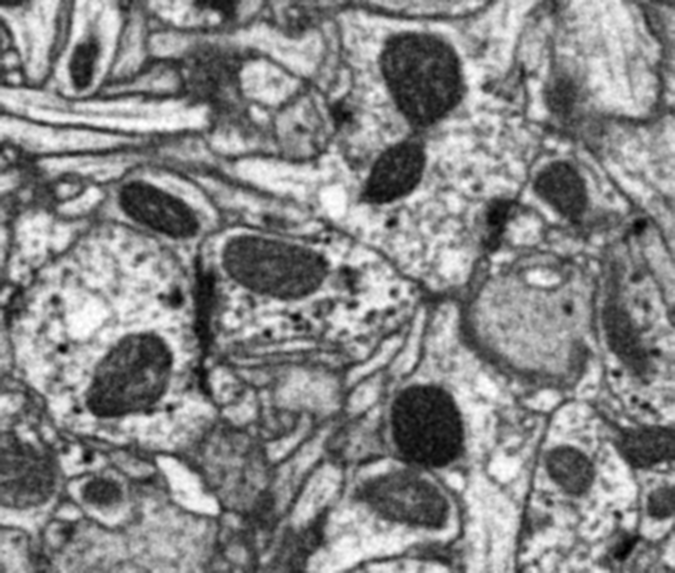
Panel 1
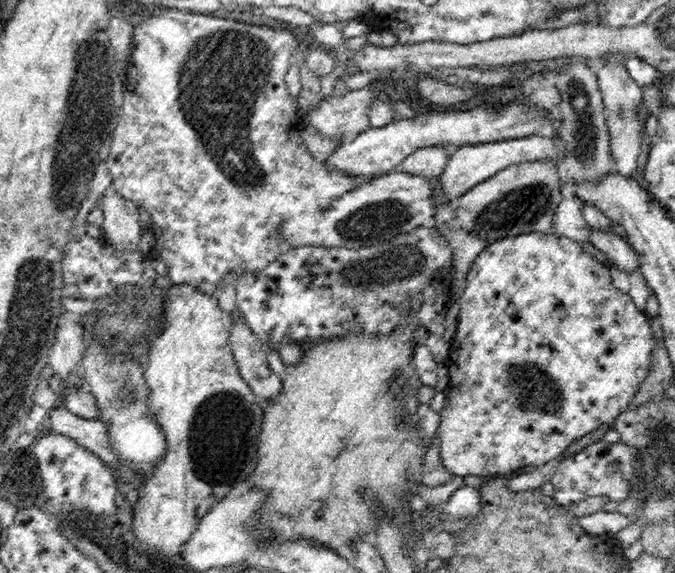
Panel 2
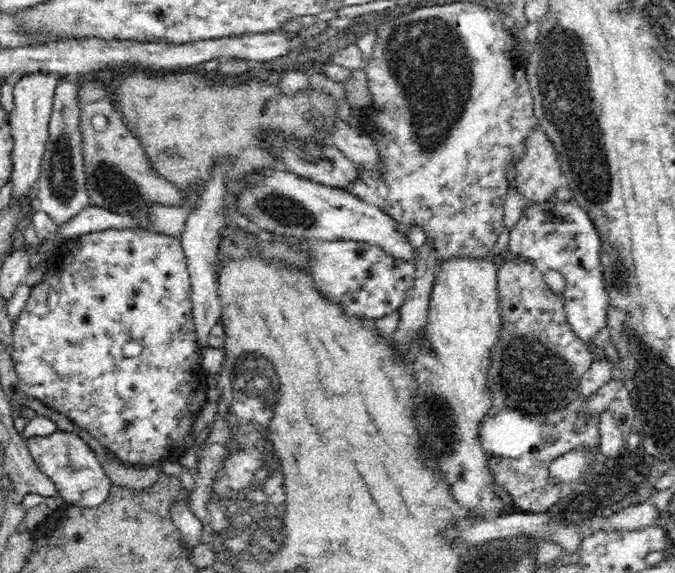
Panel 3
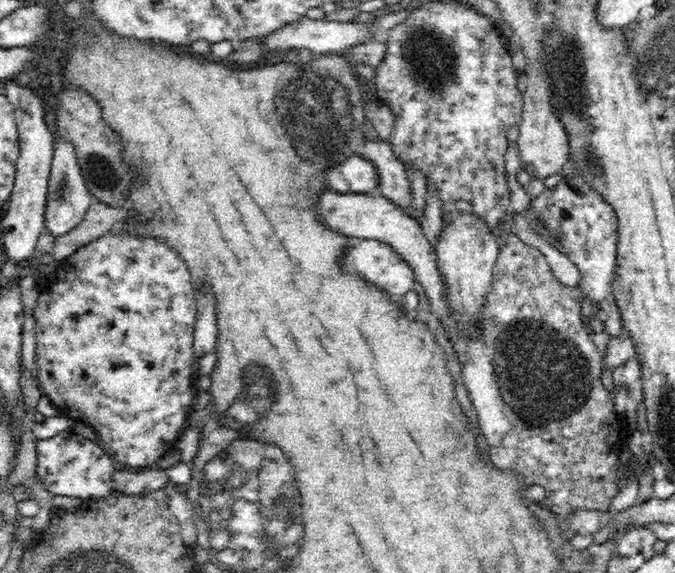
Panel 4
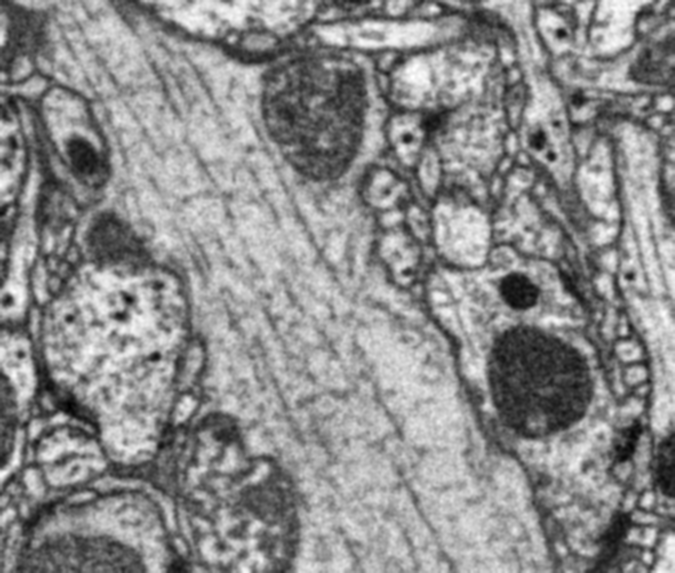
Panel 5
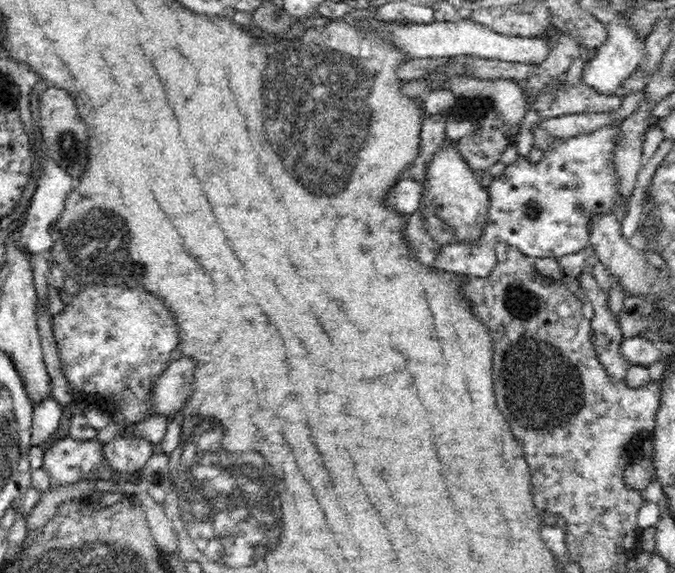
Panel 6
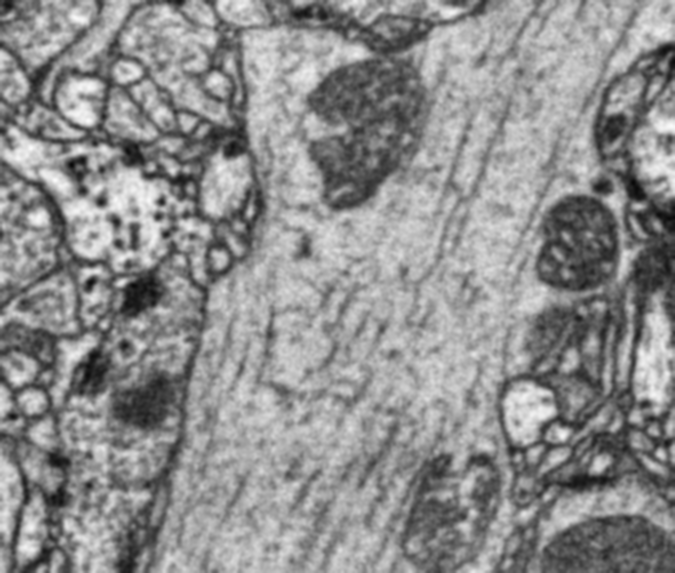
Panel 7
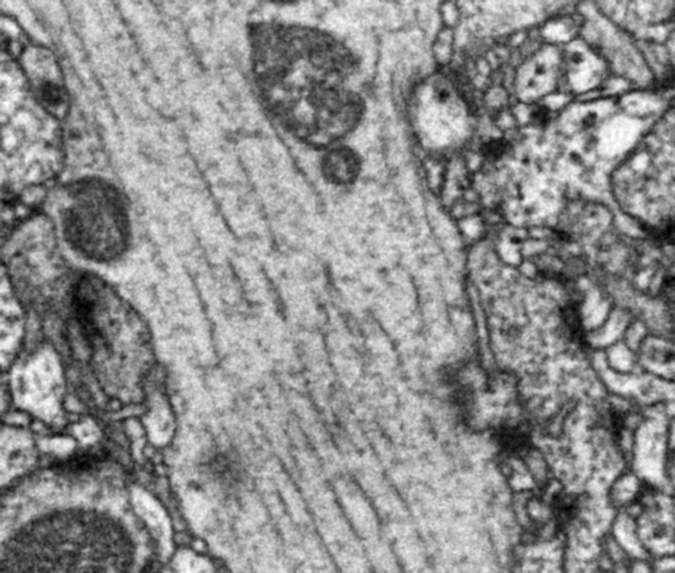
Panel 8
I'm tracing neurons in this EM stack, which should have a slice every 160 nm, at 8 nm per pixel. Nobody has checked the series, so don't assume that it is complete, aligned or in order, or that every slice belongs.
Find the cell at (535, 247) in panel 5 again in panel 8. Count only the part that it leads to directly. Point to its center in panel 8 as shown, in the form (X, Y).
(565, 155)

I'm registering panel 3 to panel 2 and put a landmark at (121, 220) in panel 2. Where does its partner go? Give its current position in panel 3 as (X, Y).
(531, 207)

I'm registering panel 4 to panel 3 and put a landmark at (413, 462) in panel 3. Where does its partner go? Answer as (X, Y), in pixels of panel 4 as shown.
(419, 458)

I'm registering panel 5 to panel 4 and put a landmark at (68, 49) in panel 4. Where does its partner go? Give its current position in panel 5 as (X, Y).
(69, 47)

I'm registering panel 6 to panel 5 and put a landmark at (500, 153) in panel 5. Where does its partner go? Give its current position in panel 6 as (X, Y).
(503, 153)

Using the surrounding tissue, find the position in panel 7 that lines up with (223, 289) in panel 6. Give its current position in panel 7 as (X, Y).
(466, 289)

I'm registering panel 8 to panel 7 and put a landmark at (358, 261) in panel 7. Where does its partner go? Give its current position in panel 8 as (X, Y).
(322, 230)

